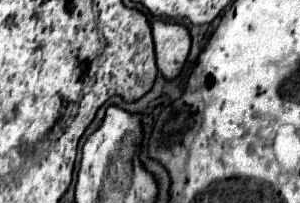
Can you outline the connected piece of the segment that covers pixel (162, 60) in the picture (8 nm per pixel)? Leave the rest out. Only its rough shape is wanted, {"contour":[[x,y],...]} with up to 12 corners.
{"contour":[[153,21],[159,73],[183,71],[191,35],[183,25]]}

